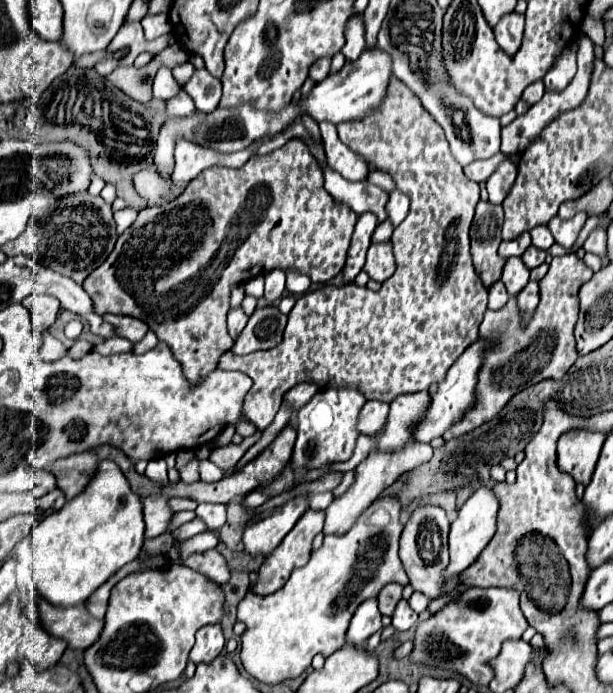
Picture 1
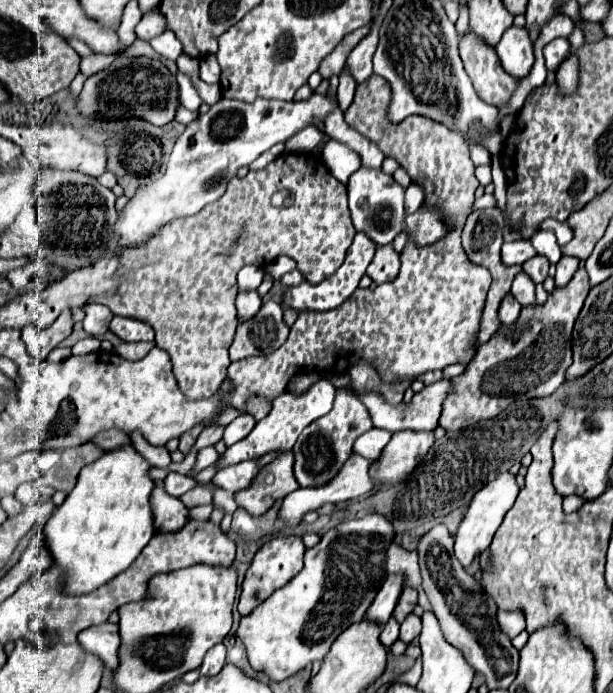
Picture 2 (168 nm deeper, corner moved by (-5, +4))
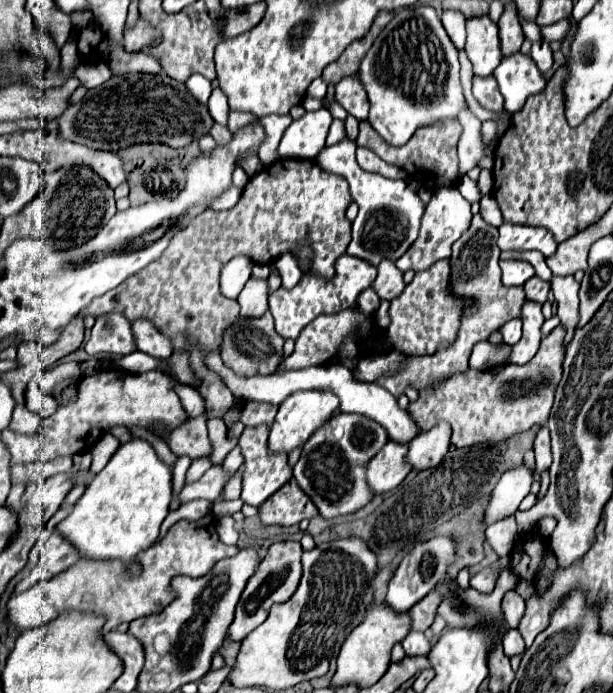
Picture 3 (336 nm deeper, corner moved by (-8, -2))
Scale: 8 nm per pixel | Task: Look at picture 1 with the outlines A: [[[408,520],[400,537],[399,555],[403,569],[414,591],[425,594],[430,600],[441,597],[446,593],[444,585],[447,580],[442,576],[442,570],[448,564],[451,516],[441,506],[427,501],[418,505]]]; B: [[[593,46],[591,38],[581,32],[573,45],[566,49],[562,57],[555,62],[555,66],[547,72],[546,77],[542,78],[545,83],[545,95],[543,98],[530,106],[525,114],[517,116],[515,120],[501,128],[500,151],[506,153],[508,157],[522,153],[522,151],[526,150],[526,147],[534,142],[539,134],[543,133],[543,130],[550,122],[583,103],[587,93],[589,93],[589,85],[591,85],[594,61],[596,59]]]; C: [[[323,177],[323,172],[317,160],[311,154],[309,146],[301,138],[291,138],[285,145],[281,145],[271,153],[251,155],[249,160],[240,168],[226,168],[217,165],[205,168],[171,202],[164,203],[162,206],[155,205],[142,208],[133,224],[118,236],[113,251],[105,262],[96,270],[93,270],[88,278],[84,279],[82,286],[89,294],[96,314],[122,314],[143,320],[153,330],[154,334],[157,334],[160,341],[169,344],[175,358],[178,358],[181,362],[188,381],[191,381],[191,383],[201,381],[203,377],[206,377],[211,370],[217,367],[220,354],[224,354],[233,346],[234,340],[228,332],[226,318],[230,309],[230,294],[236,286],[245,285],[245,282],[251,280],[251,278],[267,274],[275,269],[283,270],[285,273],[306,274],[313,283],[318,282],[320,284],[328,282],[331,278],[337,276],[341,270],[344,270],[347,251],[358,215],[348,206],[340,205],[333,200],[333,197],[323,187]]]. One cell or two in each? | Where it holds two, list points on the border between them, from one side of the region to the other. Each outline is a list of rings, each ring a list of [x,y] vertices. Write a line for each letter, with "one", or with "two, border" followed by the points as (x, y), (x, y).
A: one
B: two, border (577, 40), (575, 50), (576, 70), (571, 81), (559, 91), (545, 91)
C: one

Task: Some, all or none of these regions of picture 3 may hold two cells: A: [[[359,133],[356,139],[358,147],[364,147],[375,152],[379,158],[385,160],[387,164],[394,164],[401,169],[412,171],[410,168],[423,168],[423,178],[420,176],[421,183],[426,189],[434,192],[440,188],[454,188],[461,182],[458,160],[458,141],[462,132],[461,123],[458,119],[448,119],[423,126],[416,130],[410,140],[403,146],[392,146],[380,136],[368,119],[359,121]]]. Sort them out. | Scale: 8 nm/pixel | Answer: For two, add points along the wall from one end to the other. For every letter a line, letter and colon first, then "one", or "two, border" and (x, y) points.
A: one

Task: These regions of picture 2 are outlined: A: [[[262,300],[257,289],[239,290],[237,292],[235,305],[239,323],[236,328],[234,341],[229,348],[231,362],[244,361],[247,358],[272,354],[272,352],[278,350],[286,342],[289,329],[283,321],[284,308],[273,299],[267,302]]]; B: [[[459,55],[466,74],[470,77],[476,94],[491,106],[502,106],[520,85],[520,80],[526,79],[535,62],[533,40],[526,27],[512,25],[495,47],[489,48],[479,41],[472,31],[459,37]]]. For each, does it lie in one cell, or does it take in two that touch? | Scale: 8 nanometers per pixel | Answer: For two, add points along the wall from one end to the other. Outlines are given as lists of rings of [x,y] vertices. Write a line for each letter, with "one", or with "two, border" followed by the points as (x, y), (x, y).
A: two, border (263, 302), (256, 313), (239, 322)
B: two, border (495, 47), (500, 67), (510, 76), (516, 77), (519, 80)

